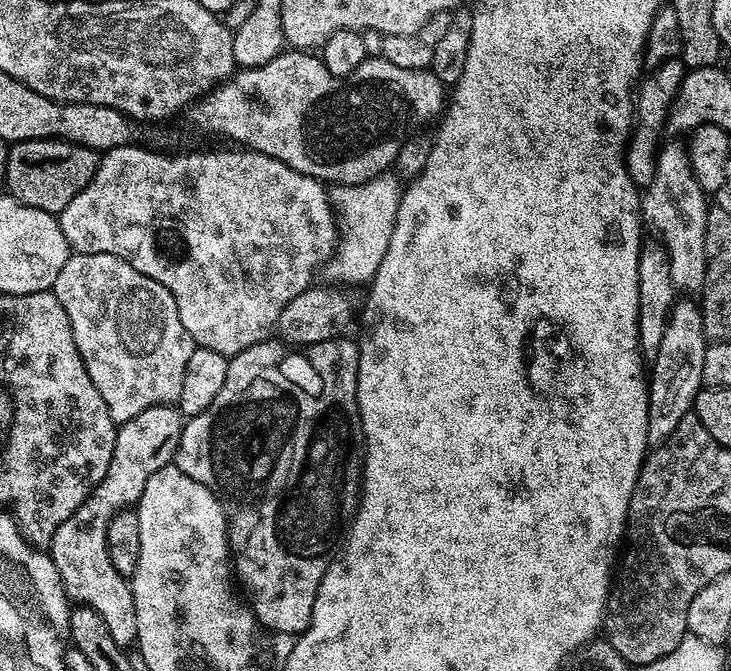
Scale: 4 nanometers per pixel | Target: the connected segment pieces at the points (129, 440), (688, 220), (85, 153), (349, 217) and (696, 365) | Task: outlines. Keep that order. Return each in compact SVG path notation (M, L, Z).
M167 404L142 410L142 414L123 421L116 429L114 454L110 466L106 466L106 478L94 486L86 502L52 535L50 555L69 601L87 602L101 616L102 622L106 622L110 638L125 650L131 649L138 638L138 610L134 606L131 583L118 574L114 562L110 562L106 530L114 514L139 505L146 482L150 482L160 468L169 467L175 461L184 425L179 411Z
M661 147L655 157L655 164L652 181L649 182L648 189L643 189L640 197L640 215L643 223L647 227L649 224L660 235L657 236L659 243L663 244L668 252L673 289L703 289L706 270L704 243L706 242L706 214L710 207L709 197L693 178L683 147Z
M18 140L8 149L2 184L18 202L58 214L92 181L99 165L100 156L93 148L69 140Z
M381 174L364 184L338 184L331 189L339 239L335 252L322 265L323 271L328 271L329 285L348 286L351 280L363 286L371 285L378 266L382 266L382 258L386 258L386 246L390 246L401 195L401 181L392 174Z
M695 299L680 300L673 303L668 313L666 334L662 334L662 343L658 346L658 354L651 357L648 386L648 443L655 446L661 444L670 434L674 434L674 426L682 422L682 418L693 411L696 395L703 385L703 358L709 341L702 330L701 307Z

